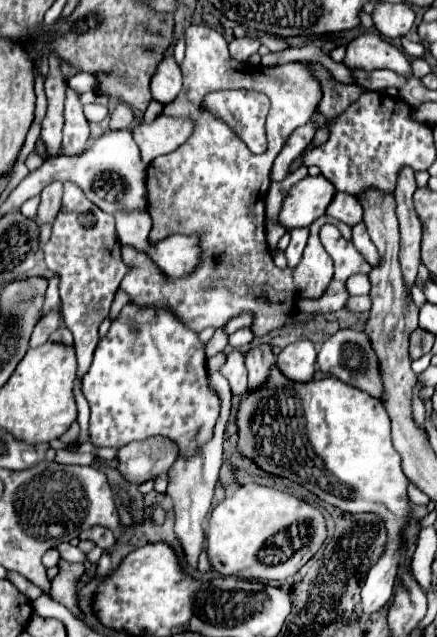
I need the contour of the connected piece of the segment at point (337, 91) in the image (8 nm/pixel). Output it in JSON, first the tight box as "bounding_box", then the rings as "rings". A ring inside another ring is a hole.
{"bounding_box":[308,61,367,122],"rings":[[[308,61],[311,72],[319,78],[323,86],[323,98],[319,104],[319,110],[323,114],[323,118],[327,118],[327,122],[331,122],[335,116],[339,116],[341,112],[347,110],[347,106],[353,104],[353,100],[357,100],[361,96],[361,92],[365,92],[367,88],[363,86],[349,86],[349,84],[341,84],[337,82],[332,74],[321,64]]]}

